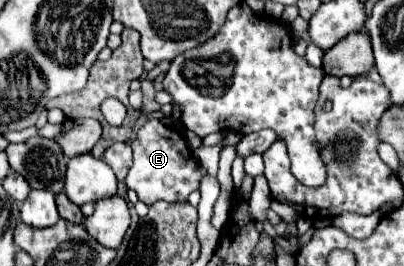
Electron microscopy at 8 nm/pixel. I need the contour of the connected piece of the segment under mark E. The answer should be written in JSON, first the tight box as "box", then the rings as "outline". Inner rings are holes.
{"box":[125,120,207,206],"outline":[[[149,120],[139,128],[137,138],[133,140],[133,166],[125,184],[129,190],[135,190],[139,200],[147,206],[153,206],[159,200],[185,202],[187,196],[199,188],[199,182],[205,174],[207,170],[189,152],[183,136],[179,136],[177,130],[165,126],[159,120]]]}

